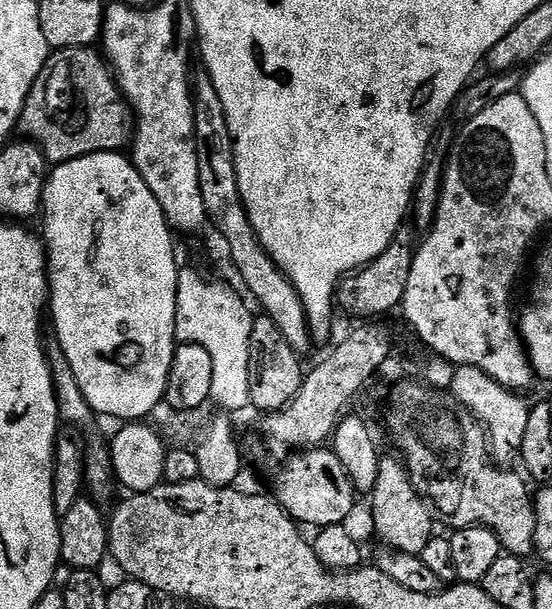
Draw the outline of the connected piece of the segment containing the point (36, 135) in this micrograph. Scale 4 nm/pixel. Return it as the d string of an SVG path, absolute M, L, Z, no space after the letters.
M91 46L62 48L52 50L42 72L38 72L38 80L34 80L30 96L26 96L18 130L19 133L24 133L21 135L27 141L33 142L43 152L49 163L59 164L91 154L114 154L123 151L134 137L134 115L132 107L120 91L112 67L99 49Z

